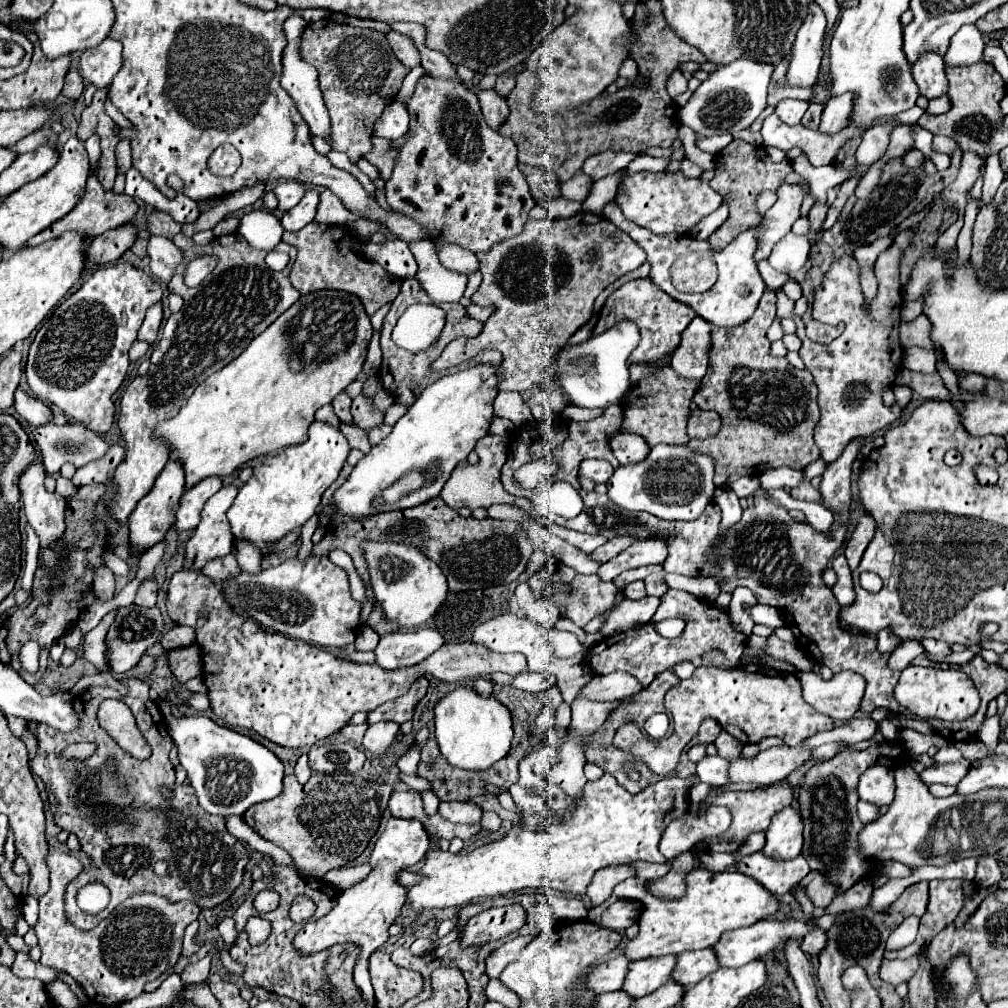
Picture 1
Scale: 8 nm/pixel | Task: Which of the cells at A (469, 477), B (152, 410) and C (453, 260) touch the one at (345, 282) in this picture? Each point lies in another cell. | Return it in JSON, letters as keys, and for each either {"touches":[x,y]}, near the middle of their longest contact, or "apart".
{"A":"apart","B":{"touches":[290,282]},"C":"apart"}

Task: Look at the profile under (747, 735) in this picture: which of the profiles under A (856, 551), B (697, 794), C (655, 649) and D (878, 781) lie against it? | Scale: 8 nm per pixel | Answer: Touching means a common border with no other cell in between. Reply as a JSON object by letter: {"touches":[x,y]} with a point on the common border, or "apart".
{"A":"apart","B":"apart","C":{"touches":[730,667]},"D":"apart"}

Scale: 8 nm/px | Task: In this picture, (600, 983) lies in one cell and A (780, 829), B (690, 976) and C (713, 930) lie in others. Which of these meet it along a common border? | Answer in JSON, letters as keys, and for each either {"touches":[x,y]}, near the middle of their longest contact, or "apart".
{"A":"apart","B":"apart","C":{"touches":[627,957]}}

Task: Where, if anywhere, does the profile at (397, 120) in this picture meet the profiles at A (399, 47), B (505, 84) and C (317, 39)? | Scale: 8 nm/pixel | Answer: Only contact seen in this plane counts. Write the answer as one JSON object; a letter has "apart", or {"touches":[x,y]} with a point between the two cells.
{"A":"apart","B":"apart","C":{"touches":[380,116]}}

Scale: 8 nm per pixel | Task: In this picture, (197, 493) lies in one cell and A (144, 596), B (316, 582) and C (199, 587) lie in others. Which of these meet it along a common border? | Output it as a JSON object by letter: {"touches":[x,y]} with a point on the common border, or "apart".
{"A":"apart","B":"apart","C":"apart"}

